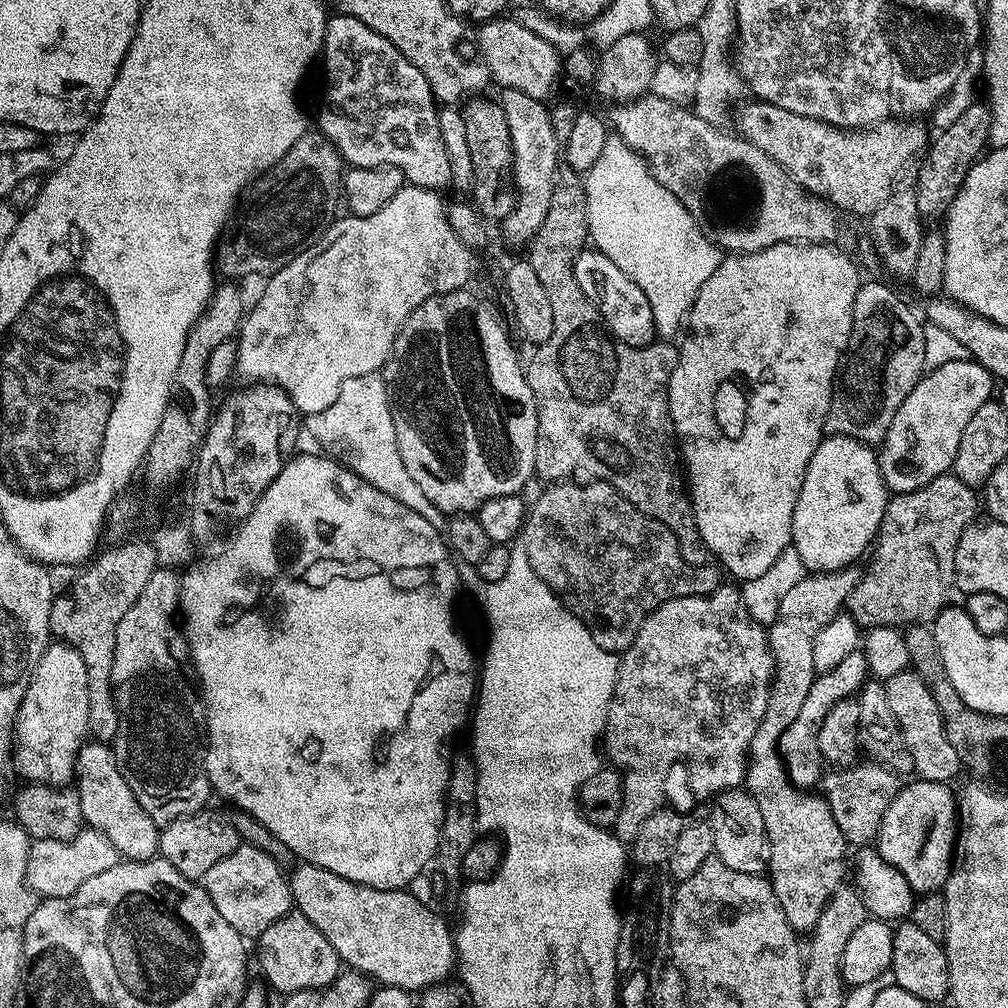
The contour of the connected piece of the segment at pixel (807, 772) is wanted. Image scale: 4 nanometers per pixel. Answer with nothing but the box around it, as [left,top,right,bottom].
[780,650,869,790]

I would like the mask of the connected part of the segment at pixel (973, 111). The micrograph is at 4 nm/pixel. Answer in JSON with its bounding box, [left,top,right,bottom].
[914,103,991,221]

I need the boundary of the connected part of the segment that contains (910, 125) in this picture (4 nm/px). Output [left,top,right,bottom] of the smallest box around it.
[736,103,930,218]

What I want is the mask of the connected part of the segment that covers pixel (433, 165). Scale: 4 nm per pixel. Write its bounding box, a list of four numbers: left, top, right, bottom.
[316,14,452,190]

